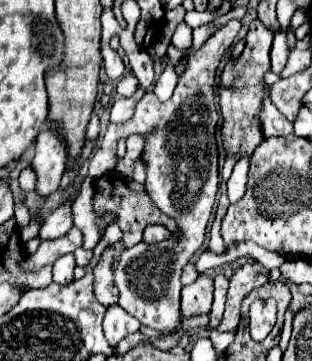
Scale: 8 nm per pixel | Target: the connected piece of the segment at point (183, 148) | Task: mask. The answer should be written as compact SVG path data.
M230 20L222 26L200 50L192 52L186 60L184 72L178 78L178 86L170 100L160 102L154 92L146 92L136 104L134 116L124 124L108 124L100 148L90 158L88 176L100 178L114 172L116 144L130 134L144 136L144 152L140 160L146 166L146 192L158 208L172 216L182 236L172 236L160 244L140 242L126 248L114 268L114 282L120 290L120 306L140 320L142 326L168 334L180 328L180 274L192 254L202 246L206 224L212 214L212 206L218 192L218 148L216 148L216 122L218 110L214 102L214 78L224 52L232 46L238 30L238 20Z

